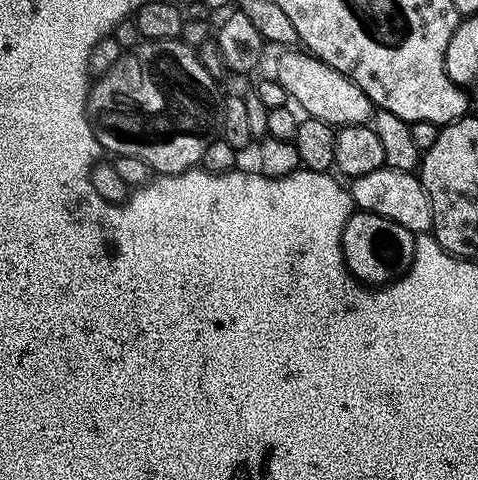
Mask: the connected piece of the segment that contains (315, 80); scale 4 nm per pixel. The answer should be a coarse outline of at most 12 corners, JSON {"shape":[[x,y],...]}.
{"shape":[[283,51],[276,79],[307,117],[371,123],[364,90],[309,51]]}

